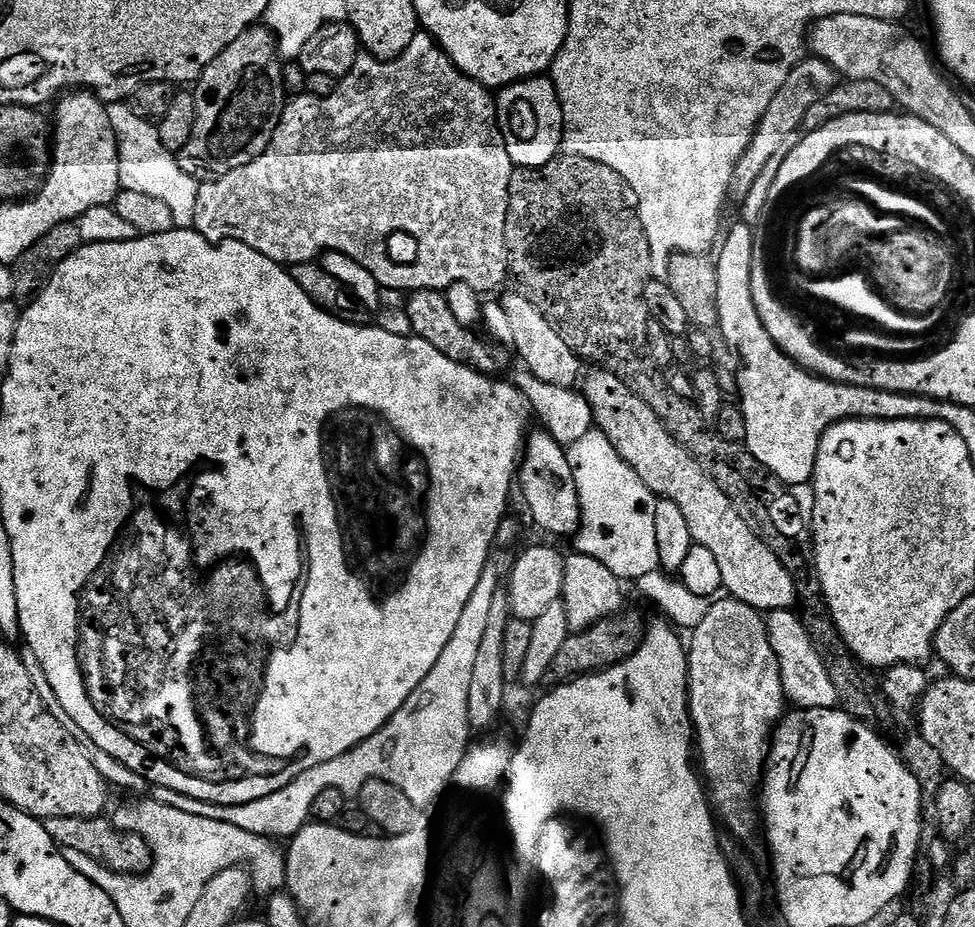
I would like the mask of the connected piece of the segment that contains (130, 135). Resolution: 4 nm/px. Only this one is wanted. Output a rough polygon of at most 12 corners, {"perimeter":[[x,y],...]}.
{"perimeter":[[127,103],[107,105],[120,186],[166,202],[192,228],[201,181]]}

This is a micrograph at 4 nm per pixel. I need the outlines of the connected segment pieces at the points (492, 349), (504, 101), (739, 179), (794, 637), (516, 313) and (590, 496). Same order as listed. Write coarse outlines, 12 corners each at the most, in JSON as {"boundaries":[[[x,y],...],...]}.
{"boundaries":[[[443,291],[407,297],[412,335],[485,374],[509,371],[509,349],[454,318]],[[547,75],[499,89],[517,169],[561,155],[562,106]],[[805,58],[734,170],[733,197],[751,194],[768,163],[801,131],[806,110],[837,83],[825,60]],[[795,611],[766,616],[785,697],[835,708],[830,674]],[[502,296],[511,347],[534,378],[576,388],[582,361],[542,310]],[[598,430],[567,445],[575,551],[621,582],[660,568],[658,497]]]}

